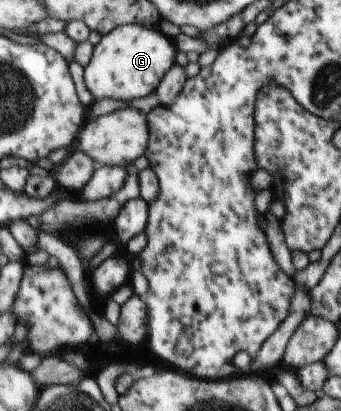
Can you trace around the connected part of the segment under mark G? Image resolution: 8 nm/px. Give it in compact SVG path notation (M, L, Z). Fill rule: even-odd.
M130 23L112 29L109 33L102 36L102 39L94 47L92 58L85 66L83 77L95 100L114 99L129 103L136 99L154 93L158 88L162 77L176 63L178 50L171 37L166 36L159 28L149 29L144 25Z

